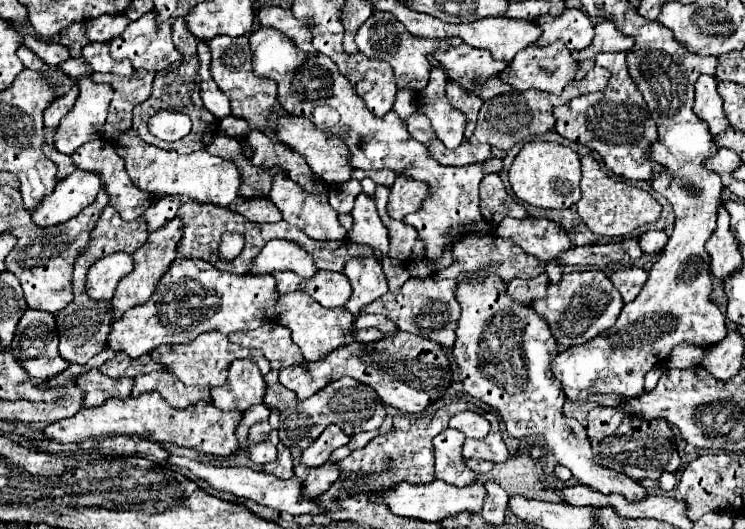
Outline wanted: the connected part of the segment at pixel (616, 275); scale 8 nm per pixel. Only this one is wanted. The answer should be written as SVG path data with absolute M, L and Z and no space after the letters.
M627 268L627 270L617 270L609 276L615 284L615 288L621 292L623 302L633 302L635 296L641 292L643 284L647 282L647 272L641 268Z

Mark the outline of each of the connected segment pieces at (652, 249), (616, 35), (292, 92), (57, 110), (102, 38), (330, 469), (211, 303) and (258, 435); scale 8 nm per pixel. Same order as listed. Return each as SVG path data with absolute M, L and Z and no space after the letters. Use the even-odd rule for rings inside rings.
M647 230L639 236L639 248L643 254L659 254L667 244L667 234L663 230Z
M603 20L595 26L593 42L579 52L573 52L575 60L587 60L595 58L599 52L629 52L633 48L635 40L631 36L625 36L613 20Z
M259 28L255 32L251 32L249 36L249 42L251 42L251 50L253 50L253 72L257 76L263 76L263 78L273 78L279 86L279 104L291 114L291 116L305 116L307 120L311 120L317 128L321 130L333 130L341 140L345 140L345 144L349 146L349 152L351 152L351 164L355 168L361 168L361 170L393 170L397 176L405 174L413 180L421 180L421 182L427 182L427 188L429 188L429 196L425 198L423 206L409 214L403 222L411 224L417 232L419 232L419 238L425 240L425 246L427 246L427 258L429 260L437 260L449 240L449 234L447 230L451 228L457 228L457 226L469 226L469 224L475 224L475 222L481 222L481 212L479 212L479 184L481 180L487 176L487 174L499 174L503 170L503 160L493 156L485 162L479 162L479 164L467 164L467 166L441 166L435 158L431 158L429 150L425 144L417 142L411 138L409 132L407 132L407 124L399 118L397 112L389 112L381 118L373 116L373 112L369 112L365 108L365 102L357 96L355 88L349 84L349 80L345 76L341 76L337 64L323 56L323 54L307 54L303 50L299 50L291 38L287 38L285 34L281 34L279 30L273 30L273 28Z
M71 88L67 94L55 98L55 100L49 104L49 108L45 110L45 116L43 116L45 126L55 130L57 124L59 124L59 120L61 120L61 118L71 110L71 108L73 108L77 96L79 96L79 88Z
M101 14L97 20L91 20L87 24L87 38L91 42L109 42L117 38L131 20L125 20L125 14Z
M325 462L319 468L307 468L303 464L297 464L295 476L305 480L307 484L305 492L309 492L309 496L321 496L323 492L331 488L331 484L341 476L341 472L339 472L337 462Z
M175 258L159 278L153 296L147 302L133 306L111 324L107 346L115 352L125 352L129 358L139 358L155 350L159 344L187 344L211 330L223 334L253 330L273 320L277 298L279 294L271 274L237 276L231 272L219 272L205 260ZM191 286L201 286L199 296L191 296Z
M263 420L263 422L255 424L255 426L251 426L251 430L249 430L249 442L253 442L253 444L265 442L267 436L269 436L269 432L271 432L269 420Z

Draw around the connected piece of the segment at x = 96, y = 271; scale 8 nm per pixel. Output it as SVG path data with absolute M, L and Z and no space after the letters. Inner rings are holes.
M115 252L109 254L107 258L101 258L89 268L87 274L87 294L93 300L103 300L109 302L113 298L115 286L121 280L121 276L127 276L133 268L133 258L131 254Z

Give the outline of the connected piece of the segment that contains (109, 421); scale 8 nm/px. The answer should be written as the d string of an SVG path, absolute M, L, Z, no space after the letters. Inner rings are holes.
M145 392L137 398L129 396L125 400L113 398L97 408L81 408L75 416L63 418L49 424L43 432L47 438L57 442L85 442L87 438L109 438L109 436L143 436L149 434L151 440L171 442L185 448L195 448L213 456L231 456L241 452L235 430L243 418L243 412L231 410L223 412L213 406L213 402L199 400L189 408L173 408L157 392Z

